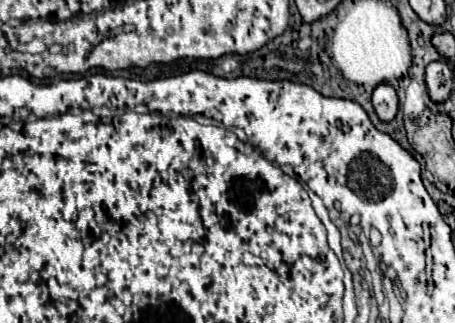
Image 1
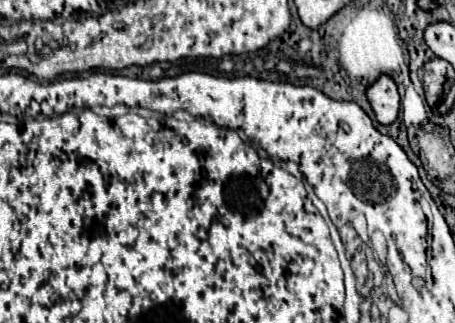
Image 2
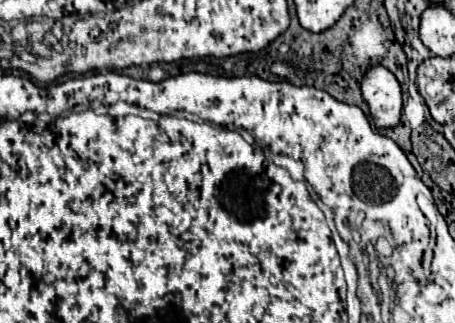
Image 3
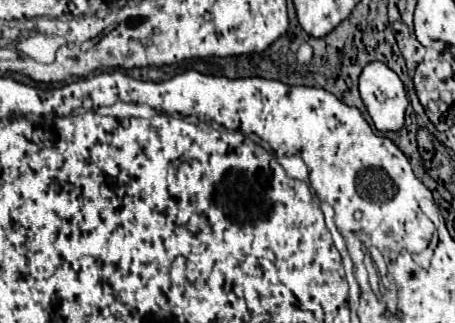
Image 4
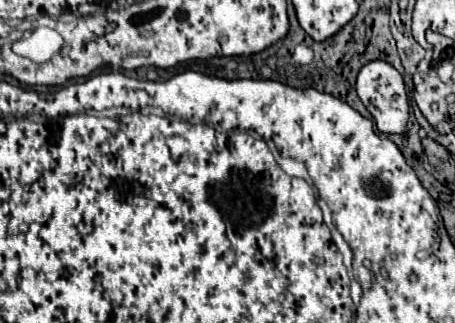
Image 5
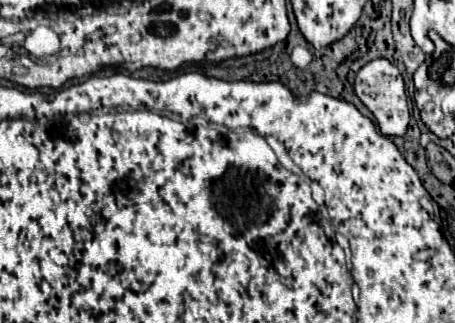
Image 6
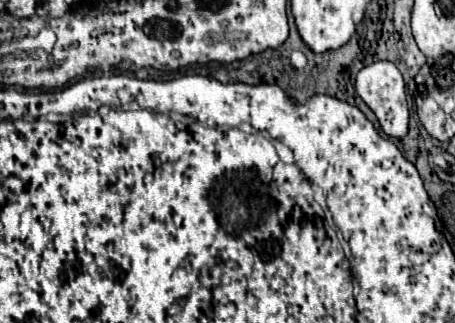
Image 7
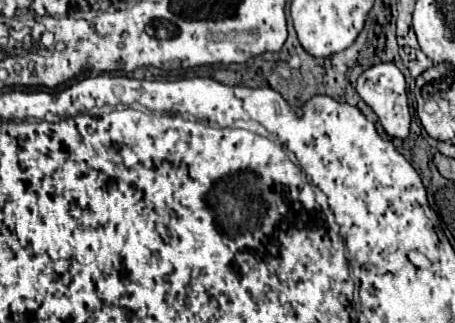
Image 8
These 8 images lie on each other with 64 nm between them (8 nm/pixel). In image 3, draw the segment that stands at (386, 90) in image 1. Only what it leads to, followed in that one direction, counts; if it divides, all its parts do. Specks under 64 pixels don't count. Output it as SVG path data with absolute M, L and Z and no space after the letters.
M372 68L364 82L362 94L370 106L370 114L378 128L390 128L400 122L402 112L402 90L392 72L386 68Z

